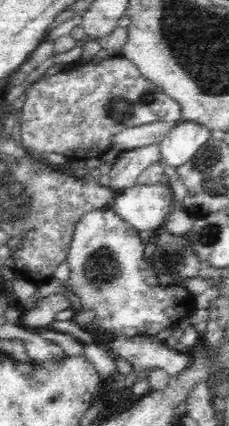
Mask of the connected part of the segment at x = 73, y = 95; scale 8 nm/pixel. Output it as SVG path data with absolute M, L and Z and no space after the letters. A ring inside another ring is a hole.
M112 56L110 58L103 58L102 62L87 62L83 64L81 59L72 64L65 64L63 68L59 68L57 74L49 74L49 76L41 76L33 86L29 86L29 90L25 93L25 104L23 106L23 115L21 123L21 134L22 142L25 145L25 149L29 150L32 154L39 155L41 152L50 152L55 151L57 153L62 153L67 156L69 159L83 159L86 160L89 158L99 158L100 155L104 153L105 150L114 147L113 142L114 138L121 132L123 129L129 129L135 126L145 125L149 122L156 122L162 119L168 119L173 121L183 121L185 114L185 108L179 103L175 98L169 96L165 93L165 89L161 85L157 85L157 82L148 80L143 77L138 71L137 68L129 61L126 60L123 56Z

